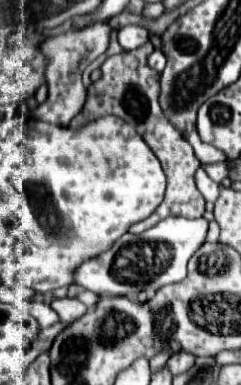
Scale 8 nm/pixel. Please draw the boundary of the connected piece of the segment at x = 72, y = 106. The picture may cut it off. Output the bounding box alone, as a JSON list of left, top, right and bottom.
[33,23,109,125]

